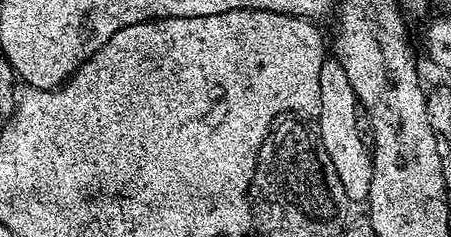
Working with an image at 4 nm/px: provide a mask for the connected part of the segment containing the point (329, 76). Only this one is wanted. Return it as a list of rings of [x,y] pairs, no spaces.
[[[334,56],[321,61],[320,63],[320,105],[319,105],[319,137],[322,148],[334,164],[334,170],[338,174],[338,179],[342,182],[342,189],[347,201],[367,203],[368,193],[370,192],[370,176],[372,175],[372,155],[366,145],[366,138],[360,135],[360,130],[356,125],[362,122],[362,114],[358,109],[356,93],[354,88],[350,88],[350,79],[346,77],[346,68]]]

